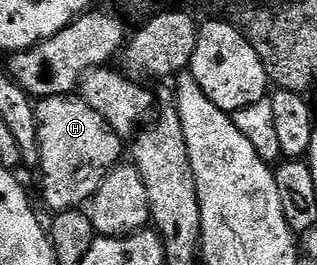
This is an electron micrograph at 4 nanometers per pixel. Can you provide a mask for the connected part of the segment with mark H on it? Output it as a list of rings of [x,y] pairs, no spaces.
[[[73,95],[47,97],[36,104],[36,109],[41,195],[53,213],[84,208],[107,173],[122,162],[122,136],[109,130],[91,105]]]

